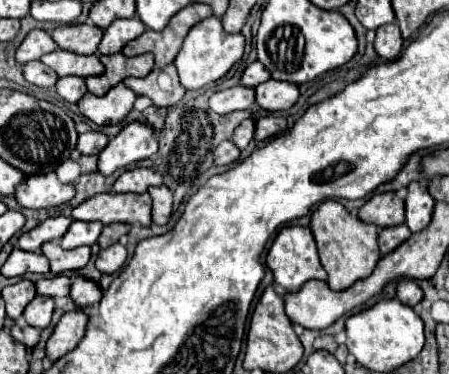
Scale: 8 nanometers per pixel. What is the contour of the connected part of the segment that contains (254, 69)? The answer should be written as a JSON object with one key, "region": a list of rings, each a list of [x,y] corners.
{"region":[[[256,60],[256,62],[246,66],[246,70],[242,72],[242,80],[240,82],[244,86],[248,86],[248,88],[256,88],[258,84],[262,84],[266,80],[270,80],[270,72]]]}

